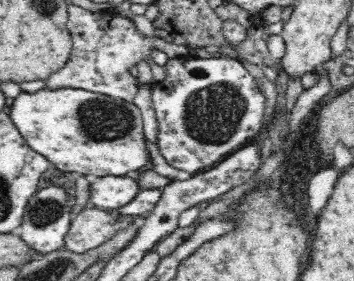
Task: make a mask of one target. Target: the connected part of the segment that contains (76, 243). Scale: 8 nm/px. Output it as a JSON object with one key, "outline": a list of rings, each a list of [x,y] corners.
{"outline":[[[91,204],[74,216],[64,248],[76,253],[97,248],[123,227],[119,212],[100,209]]]}

